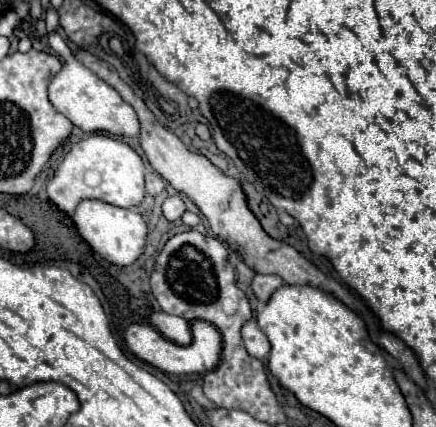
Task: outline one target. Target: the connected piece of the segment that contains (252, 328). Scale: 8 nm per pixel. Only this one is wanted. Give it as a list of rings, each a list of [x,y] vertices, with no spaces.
[[[251,319],[243,325],[243,339],[245,339],[245,347],[249,351],[251,357],[255,359],[265,359],[271,353],[271,343],[267,339],[267,335],[259,329],[257,321]]]

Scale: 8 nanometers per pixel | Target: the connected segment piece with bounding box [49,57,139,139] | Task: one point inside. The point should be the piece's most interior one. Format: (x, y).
(90, 104)

